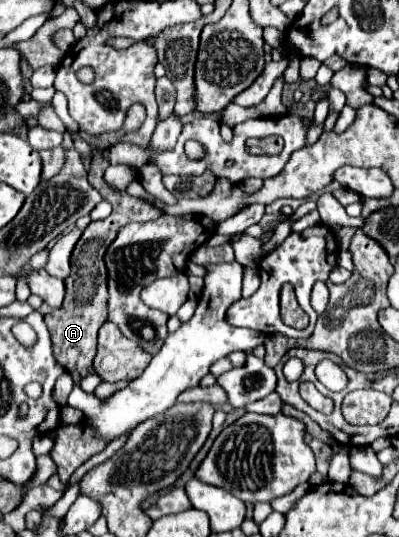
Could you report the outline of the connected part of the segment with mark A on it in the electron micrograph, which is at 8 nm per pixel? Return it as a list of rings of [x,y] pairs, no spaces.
[[[94,153],[92,163],[90,163],[90,171],[88,171],[88,181],[94,189],[98,189],[102,193],[102,197],[114,207],[110,217],[90,223],[74,253],[72,253],[72,273],[70,277],[64,281],[66,283],[66,299],[64,305],[58,311],[52,311],[50,315],[44,317],[50,337],[52,337],[52,351],[54,351],[54,359],[68,371],[80,371],[82,377],[92,375],[94,367],[92,367],[92,359],[96,355],[96,337],[98,337],[98,329],[102,327],[102,323],[106,321],[108,315],[108,291],[106,291],[106,265],[104,265],[104,253],[108,249],[108,245],[114,241],[116,231],[132,221],[152,221],[158,219],[162,215],[162,211],[152,205],[150,201],[138,199],[128,195],[126,191],[116,191],[112,189],[106,181],[104,181],[104,171],[108,167],[108,159],[102,153]]]

